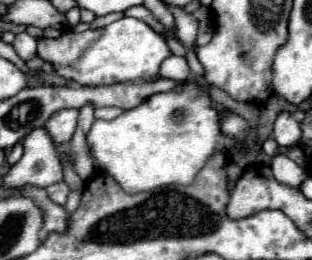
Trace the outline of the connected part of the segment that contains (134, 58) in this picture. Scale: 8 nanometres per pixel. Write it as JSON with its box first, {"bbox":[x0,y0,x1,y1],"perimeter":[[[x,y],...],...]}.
{"bbox":[38,17,170,87],"perimeter":[[[124,17],[106,27],[86,33],[64,31],[58,39],[42,37],[38,39],[38,57],[50,63],[54,71],[66,81],[76,81],[84,87],[98,87],[122,81],[146,81],[158,75],[160,63],[170,55],[164,37],[134,17]]]}

